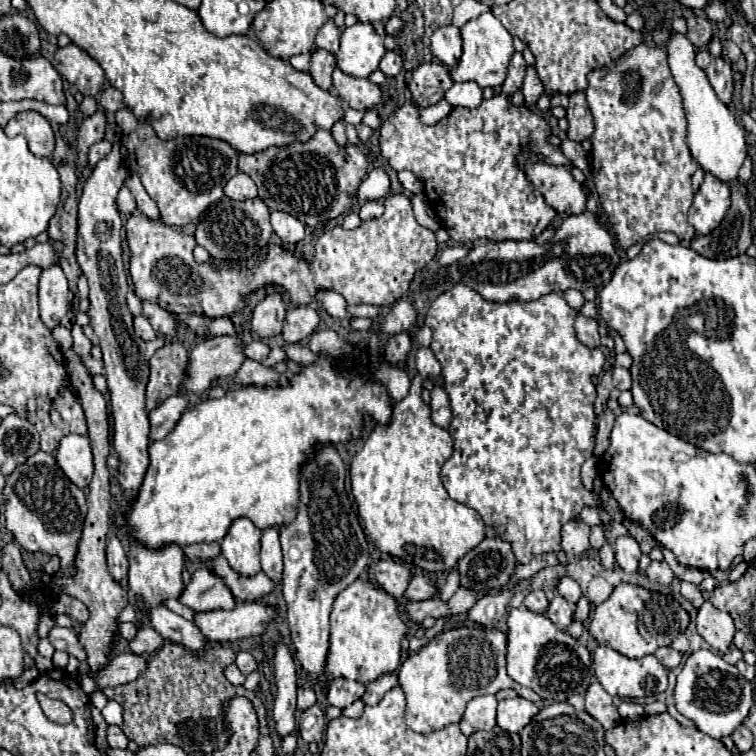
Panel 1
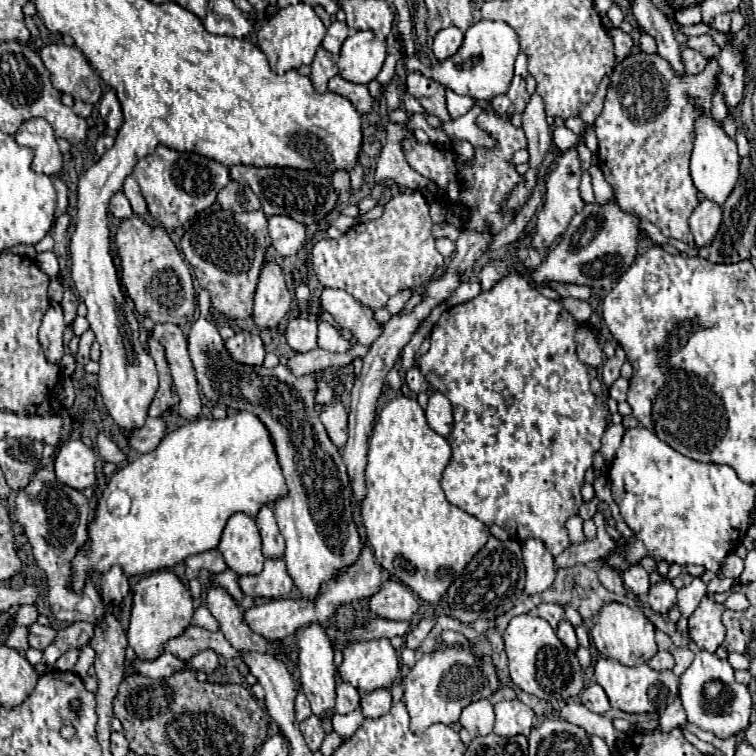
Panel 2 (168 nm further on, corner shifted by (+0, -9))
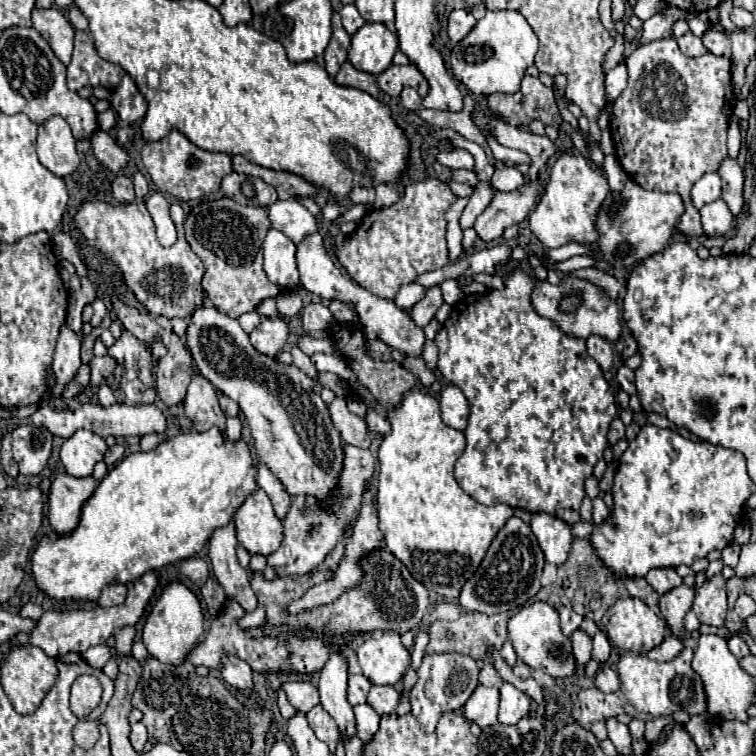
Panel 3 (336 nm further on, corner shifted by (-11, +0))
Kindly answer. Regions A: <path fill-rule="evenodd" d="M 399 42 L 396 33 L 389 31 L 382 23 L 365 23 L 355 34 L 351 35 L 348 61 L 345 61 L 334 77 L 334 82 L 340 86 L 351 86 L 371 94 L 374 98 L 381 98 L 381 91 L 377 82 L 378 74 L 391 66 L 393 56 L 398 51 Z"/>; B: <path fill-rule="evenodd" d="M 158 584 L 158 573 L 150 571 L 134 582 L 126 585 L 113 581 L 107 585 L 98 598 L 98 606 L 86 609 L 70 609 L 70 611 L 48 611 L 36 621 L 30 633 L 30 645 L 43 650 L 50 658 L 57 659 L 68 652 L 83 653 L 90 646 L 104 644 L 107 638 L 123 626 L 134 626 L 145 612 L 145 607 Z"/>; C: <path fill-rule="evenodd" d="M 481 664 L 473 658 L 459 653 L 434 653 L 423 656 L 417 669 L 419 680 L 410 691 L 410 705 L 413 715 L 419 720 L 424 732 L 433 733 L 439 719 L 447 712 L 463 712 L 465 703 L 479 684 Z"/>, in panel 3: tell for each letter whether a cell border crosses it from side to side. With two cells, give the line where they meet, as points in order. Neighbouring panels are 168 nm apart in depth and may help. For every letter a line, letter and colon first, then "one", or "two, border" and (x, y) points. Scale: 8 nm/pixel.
A: two, border (347, 61), (358, 69), (373, 73), (376, 76)
B: two, border (128, 585), (125, 599), (121, 603), (109, 607), (99, 605)
C: one

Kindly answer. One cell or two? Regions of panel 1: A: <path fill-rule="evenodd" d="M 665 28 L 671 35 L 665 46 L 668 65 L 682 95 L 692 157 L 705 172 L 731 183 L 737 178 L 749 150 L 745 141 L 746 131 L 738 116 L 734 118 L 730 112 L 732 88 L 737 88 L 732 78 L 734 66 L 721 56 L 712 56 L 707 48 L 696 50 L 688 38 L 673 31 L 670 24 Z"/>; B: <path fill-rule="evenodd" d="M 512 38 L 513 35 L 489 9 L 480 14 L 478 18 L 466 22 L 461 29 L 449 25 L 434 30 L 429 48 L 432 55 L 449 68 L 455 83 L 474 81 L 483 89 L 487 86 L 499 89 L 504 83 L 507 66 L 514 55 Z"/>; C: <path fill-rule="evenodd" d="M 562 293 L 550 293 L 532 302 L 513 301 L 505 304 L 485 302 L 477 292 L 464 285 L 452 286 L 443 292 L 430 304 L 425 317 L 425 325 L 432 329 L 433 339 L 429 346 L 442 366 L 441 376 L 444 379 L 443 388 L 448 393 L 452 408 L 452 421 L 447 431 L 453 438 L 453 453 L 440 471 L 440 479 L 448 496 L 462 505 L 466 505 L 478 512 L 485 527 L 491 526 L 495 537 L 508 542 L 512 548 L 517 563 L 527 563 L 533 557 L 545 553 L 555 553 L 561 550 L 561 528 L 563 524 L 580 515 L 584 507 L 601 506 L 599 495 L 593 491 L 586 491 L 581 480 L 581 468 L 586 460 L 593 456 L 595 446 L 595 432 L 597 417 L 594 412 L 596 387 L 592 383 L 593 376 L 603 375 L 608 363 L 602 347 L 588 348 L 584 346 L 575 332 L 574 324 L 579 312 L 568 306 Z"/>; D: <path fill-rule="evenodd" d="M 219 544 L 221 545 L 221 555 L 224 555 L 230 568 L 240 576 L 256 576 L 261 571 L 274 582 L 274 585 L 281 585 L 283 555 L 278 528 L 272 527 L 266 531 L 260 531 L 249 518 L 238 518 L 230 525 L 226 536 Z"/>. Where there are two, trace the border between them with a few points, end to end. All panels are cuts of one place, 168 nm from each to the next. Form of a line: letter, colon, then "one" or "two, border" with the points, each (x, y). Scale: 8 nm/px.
A: two, border (696, 50), (694, 62), (703, 71), (715, 94), (729, 106)
B: two, border (460, 29), (462, 41), (461, 56), (454, 67), (449, 70)
C: one
D: two, border (263, 531), (258, 552), (261, 570)

